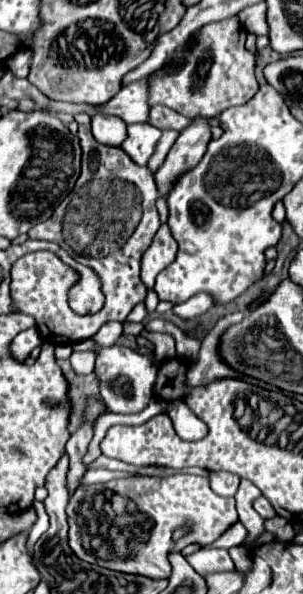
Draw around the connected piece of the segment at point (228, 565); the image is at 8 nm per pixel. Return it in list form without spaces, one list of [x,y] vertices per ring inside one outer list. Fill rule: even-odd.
[[[200,549],[188,557],[188,563],[200,573],[216,573],[216,571],[232,571],[234,563],[226,549]]]

